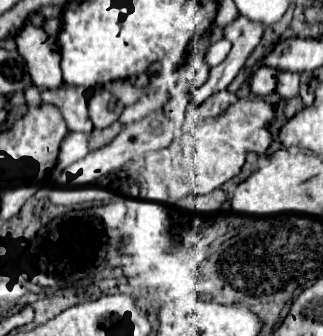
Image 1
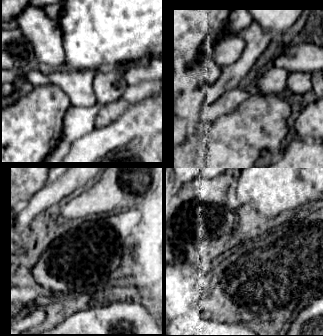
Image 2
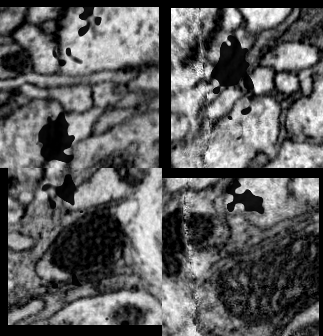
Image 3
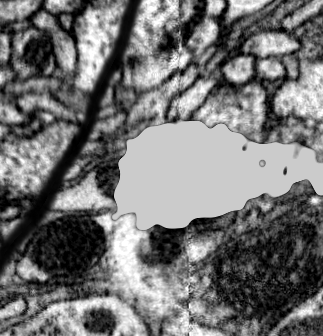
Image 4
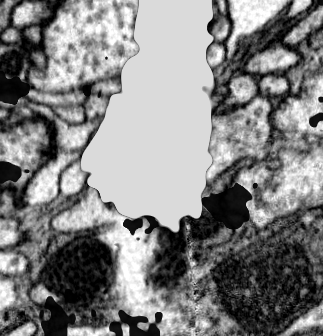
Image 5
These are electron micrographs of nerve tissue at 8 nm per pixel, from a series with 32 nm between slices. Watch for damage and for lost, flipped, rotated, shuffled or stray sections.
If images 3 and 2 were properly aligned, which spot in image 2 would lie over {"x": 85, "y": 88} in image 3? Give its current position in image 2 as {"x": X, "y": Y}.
{"x": 89, "y": 81}

